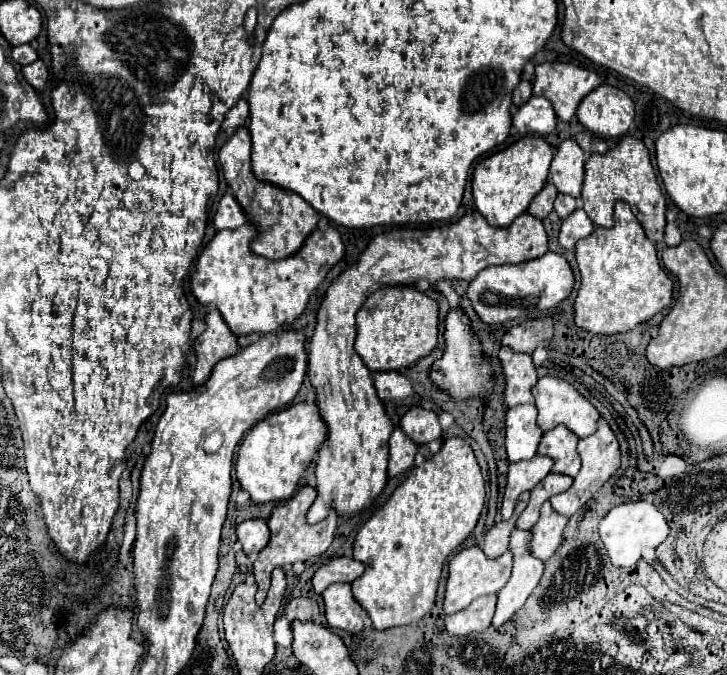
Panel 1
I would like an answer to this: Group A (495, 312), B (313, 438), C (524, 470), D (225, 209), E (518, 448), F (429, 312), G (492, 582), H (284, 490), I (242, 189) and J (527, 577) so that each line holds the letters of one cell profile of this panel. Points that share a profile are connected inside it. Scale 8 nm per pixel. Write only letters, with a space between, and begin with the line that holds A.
A
B H
C
D
E
F
G
I
J

